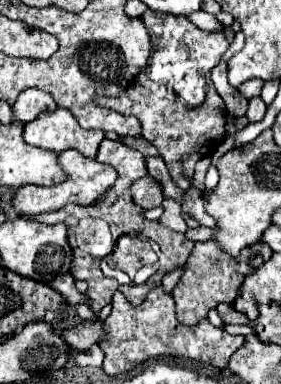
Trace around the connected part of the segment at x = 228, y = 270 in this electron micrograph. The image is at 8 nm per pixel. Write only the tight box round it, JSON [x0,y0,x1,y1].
[173,241,253,327]

